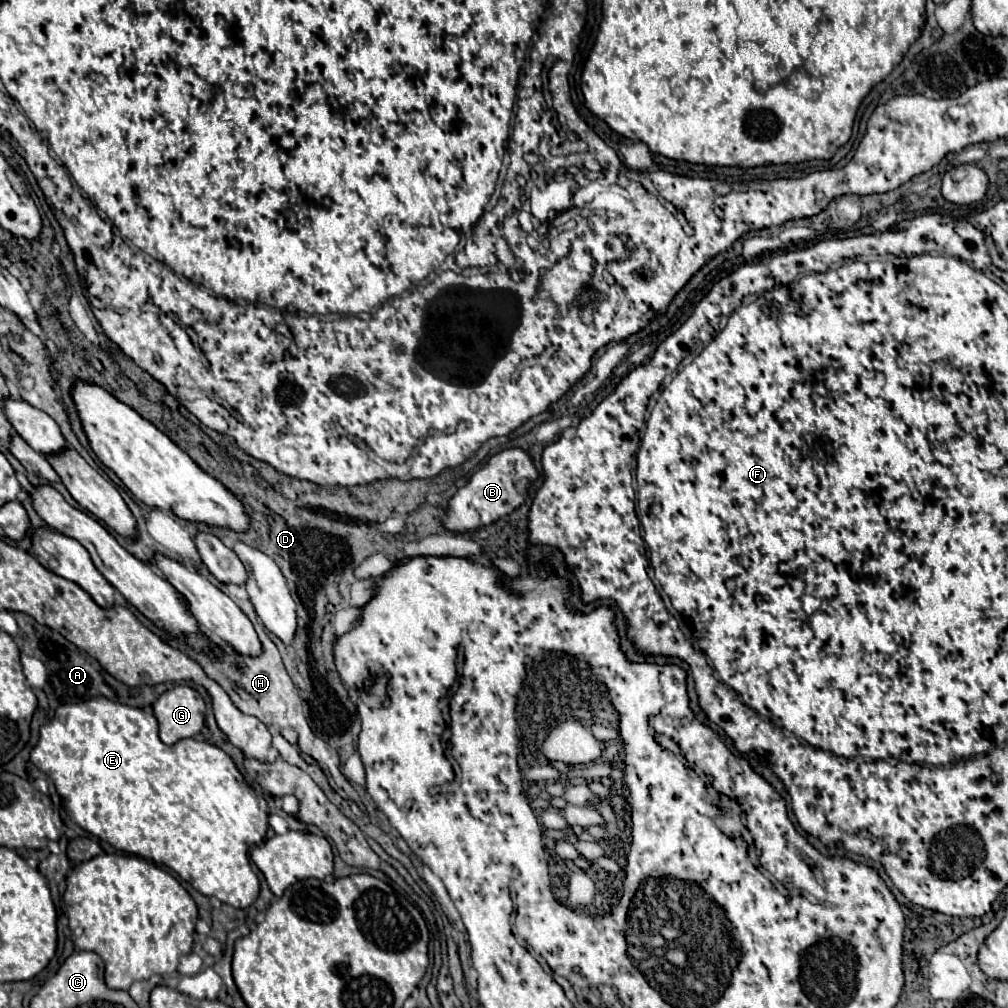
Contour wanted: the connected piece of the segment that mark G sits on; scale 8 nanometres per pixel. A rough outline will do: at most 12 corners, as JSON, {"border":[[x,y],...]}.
{"border":[[179,685],[153,703],[159,739],[173,745],[195,737],[205,701]]}

